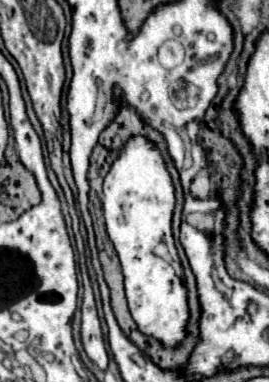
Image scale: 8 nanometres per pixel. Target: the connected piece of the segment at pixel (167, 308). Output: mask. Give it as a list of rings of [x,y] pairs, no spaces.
[[[137,136],[125,144],[105,176],[101,202],[109,238],[123,266],[131,316],[143,334],[171,348],[185,336],[185,322],[189,318],[187,290],[183,280],[177,280],[183,276],[183,268],[171,234],[175,190],[161,154],[147,138]]]

